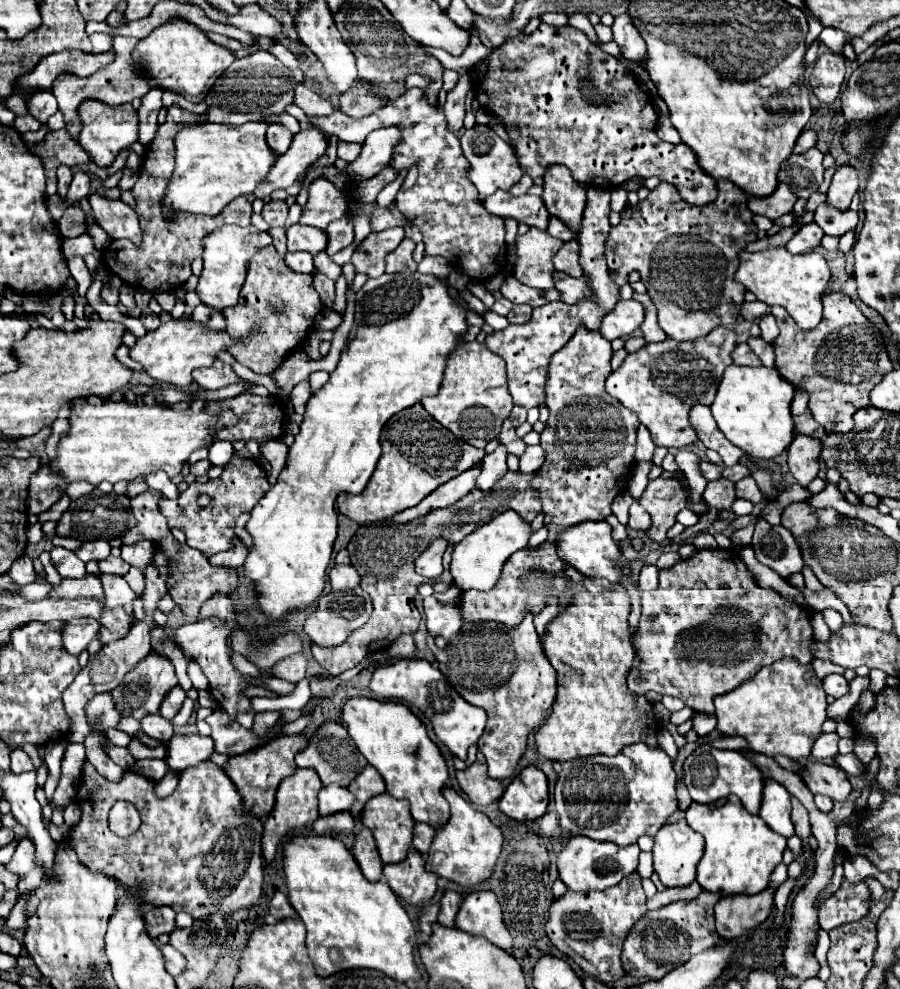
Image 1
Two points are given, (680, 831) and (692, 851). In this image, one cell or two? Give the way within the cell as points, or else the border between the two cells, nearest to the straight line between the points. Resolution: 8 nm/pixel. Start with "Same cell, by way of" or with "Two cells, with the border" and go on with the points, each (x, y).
Same cell, by way of (692, 838)

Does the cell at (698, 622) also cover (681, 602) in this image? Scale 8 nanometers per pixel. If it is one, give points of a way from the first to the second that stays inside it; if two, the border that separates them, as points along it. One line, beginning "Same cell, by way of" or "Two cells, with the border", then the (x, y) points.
Same cell, by way of (689, 607)

